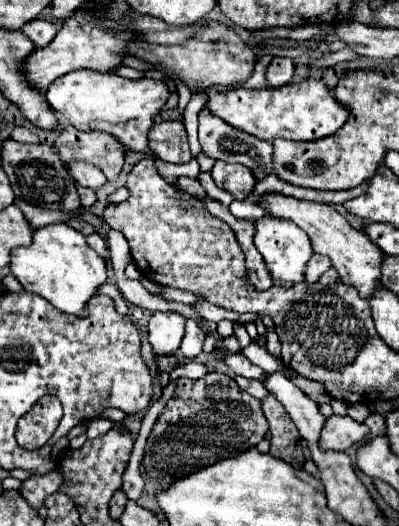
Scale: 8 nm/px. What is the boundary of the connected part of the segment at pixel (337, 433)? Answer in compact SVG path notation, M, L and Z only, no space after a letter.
M332 415L326 419L322 435L320 435L320 449L324 451L346 451L354 443L360 443L368 437L368 427L364 423L354 421L352 417Z

